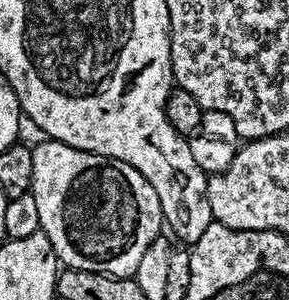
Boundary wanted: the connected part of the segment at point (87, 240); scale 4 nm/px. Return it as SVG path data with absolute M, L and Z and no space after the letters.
M43 138L40 141L31 148L33 182L30 194L37 202L41 218L39 227L49 238L56 256L68 268L100 272L102 276L134 277L146 248L165 228L157 190L153 190L142 174L125 162L77 150L60 140Z

